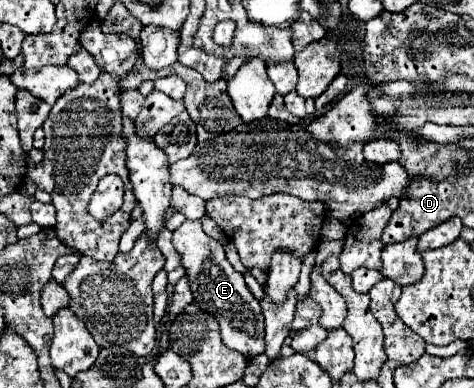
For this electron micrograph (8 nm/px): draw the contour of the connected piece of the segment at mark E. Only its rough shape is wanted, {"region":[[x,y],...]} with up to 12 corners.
{"region":[[201,220],[173,232],[195,304],[223,344],[261,354],[261,304]]}

